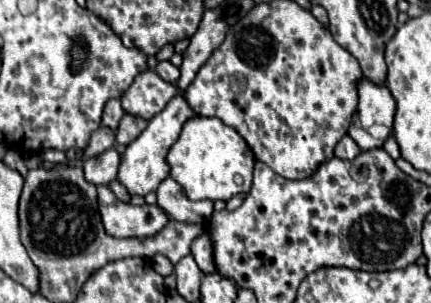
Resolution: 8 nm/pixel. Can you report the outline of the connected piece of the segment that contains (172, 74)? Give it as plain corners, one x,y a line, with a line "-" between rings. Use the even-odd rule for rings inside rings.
161,61
157,65
157,73
163,81
169,81
169,83
177,83
177,79
181,77
181,71
179,67
175,67
171,61

